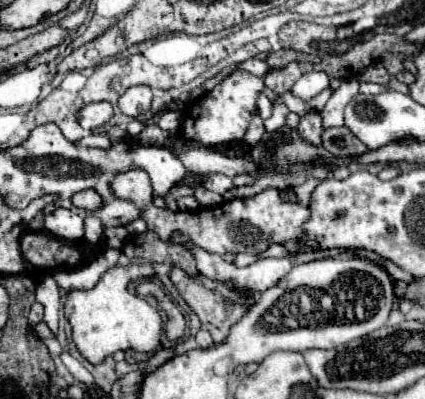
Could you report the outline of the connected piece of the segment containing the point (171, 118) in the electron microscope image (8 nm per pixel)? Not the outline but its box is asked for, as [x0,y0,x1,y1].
[159,111,181,133]

